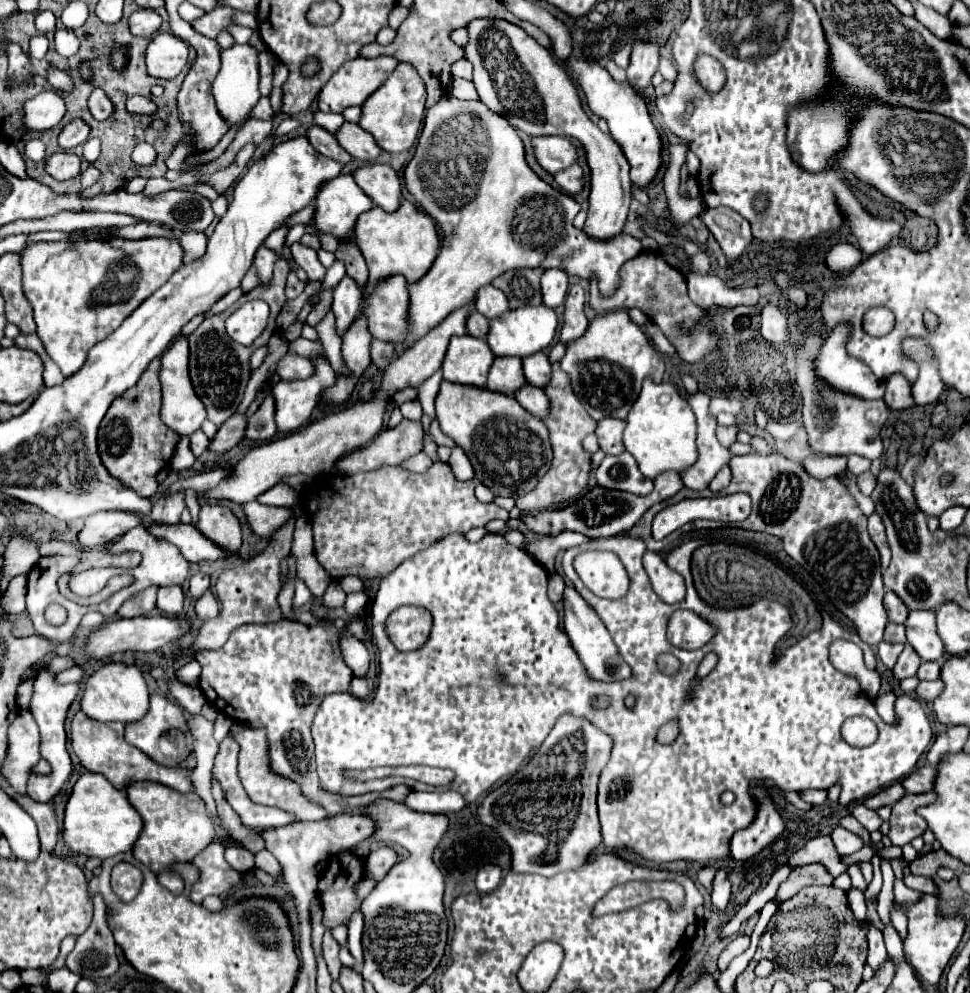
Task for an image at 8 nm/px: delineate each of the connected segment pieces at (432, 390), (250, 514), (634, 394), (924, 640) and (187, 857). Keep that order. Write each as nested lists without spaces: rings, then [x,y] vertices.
[[[439,369],[418,388],[418,399],[421,403],[423,412],[431,419],[435,419],[436,417],[434,399],[442,379],[442,370]]]
[[[246,502],[242,504],[242,512],[254,530],[264,540],[272,540],[272,534],[282,528],[282,524],[294,516],[292,508],[278,508],[278,506],[264,506],[260,502]]]
[[[626,310],[600,314],[582,338],[568,344],[560,366],[566,374],[570,374],[576,396],[596,420],[606,416],[626,418],[630,406],[640,394],[644,378],[654,376],[660,382],[664,374],[664,360],[660,352],[650,344],[640,326],[630,322]]]
[[[912,610],[906,620],[906,636],[922,660],[938,660],[944,644],[934,626],[934,610]]]
[[[134,782],[128,786],[126,794],[130,804],[142,814],[144,820],[142,834],[134,844],[134,856],[156,874],[162,886],[166,886],[172,894],[180,894],[184,890],[184,880],[180,874],[170,870],[170,864],[192,862],[196,854],[216,840],[214,822],[204,800],[196,794],[182,794],[158,782]]]

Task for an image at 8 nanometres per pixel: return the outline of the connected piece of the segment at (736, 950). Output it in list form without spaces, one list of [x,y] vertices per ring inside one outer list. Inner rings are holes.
[[[740,936],[740,938],[732,940],[732,942],[728,944],[728,948],[726,948],[726,950],[720,954],[720,958],[718,958],[718,970],[724,972],[724,970],[728,968],[728,964],[730,964],[730,960],[732,960],[734,956],[742,954],[742,952],[748,948],[748,944],[750,944],[750,938],[748,938],[748,936]]]

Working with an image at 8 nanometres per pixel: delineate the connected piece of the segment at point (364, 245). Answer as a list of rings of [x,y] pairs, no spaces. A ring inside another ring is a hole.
[[[404,200],[400,208],[392,214],[384,212],[378,206],[362,214],[356,222],[354,240],[360,246],[370,270],[370,282],[368,282],[370,290],[366,290],[368,298],[376,290],[378,280],[386,280],[396,274],[402,274],[408,282],[418,282],[430,270],[440,250],[440,238],[436,236],[436,222],[422,208],[418,208],[408,200]]]

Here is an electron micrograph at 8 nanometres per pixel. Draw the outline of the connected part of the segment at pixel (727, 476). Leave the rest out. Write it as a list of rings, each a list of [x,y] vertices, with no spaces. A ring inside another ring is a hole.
[[[724,466],[724,468],[716,474],[716,478],[712,480],[710,490],[712,490],[712,492],[720,492],[720,490],[724,490],[724,488],[730,484],[730,480],[732,480],[732,472],[730,472],[728,466]]]

